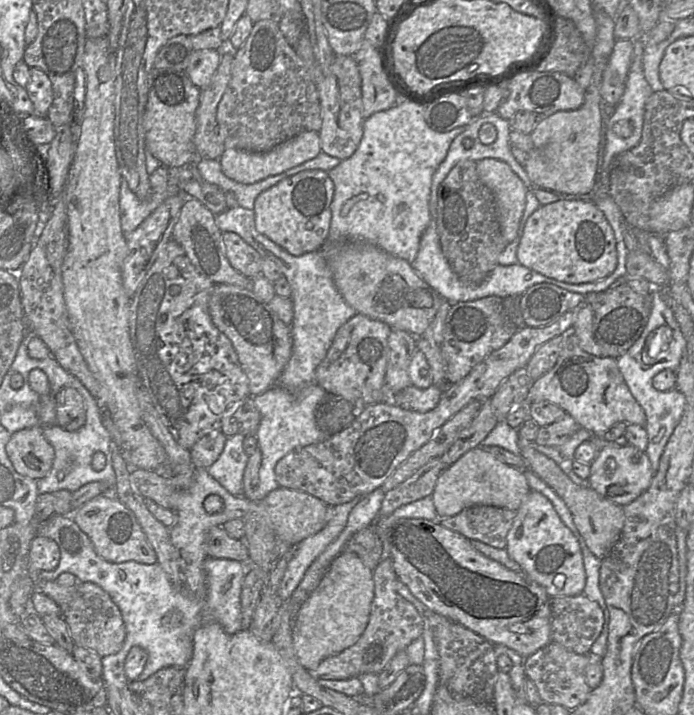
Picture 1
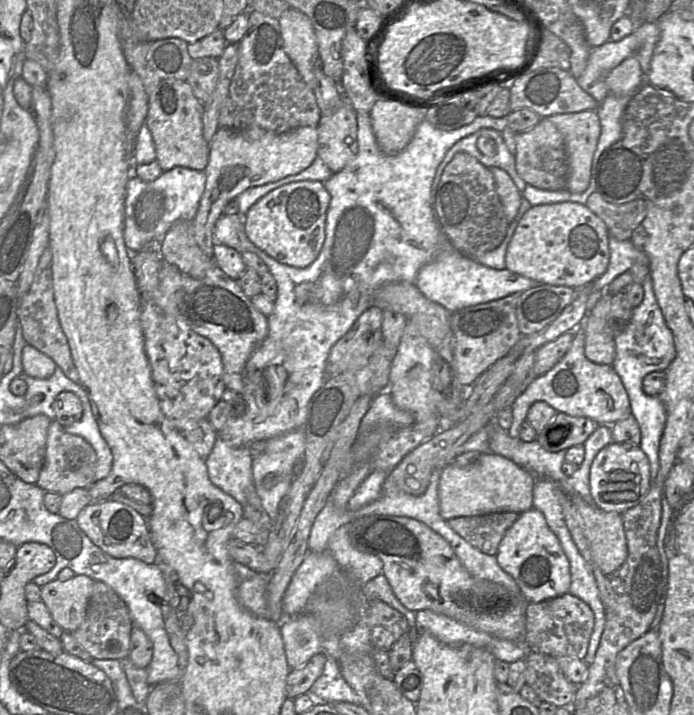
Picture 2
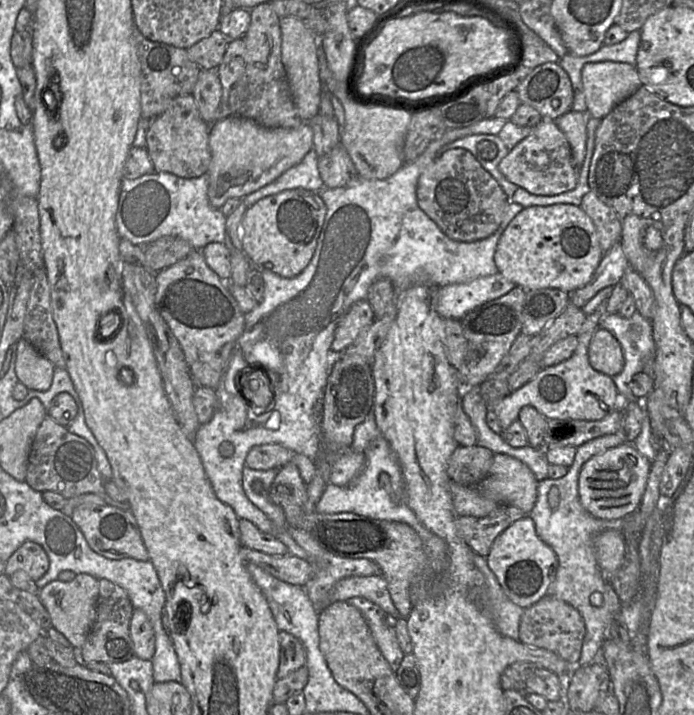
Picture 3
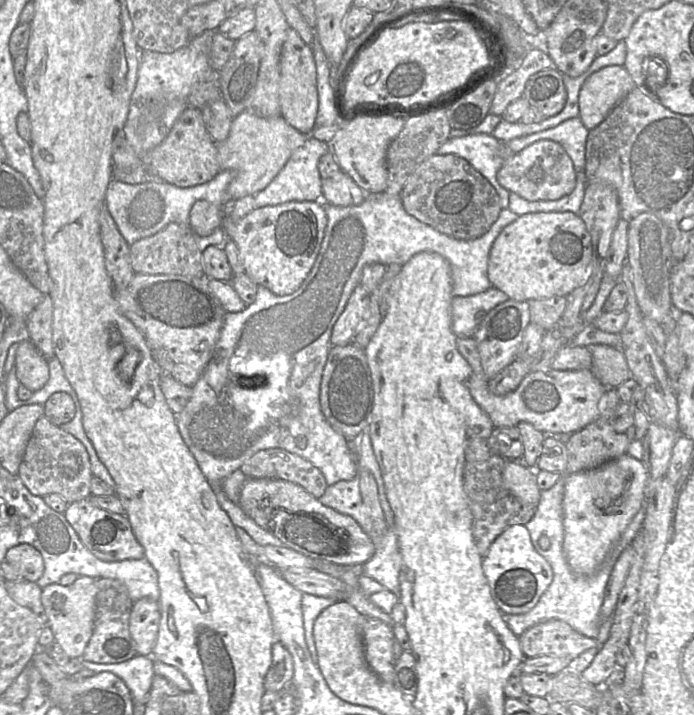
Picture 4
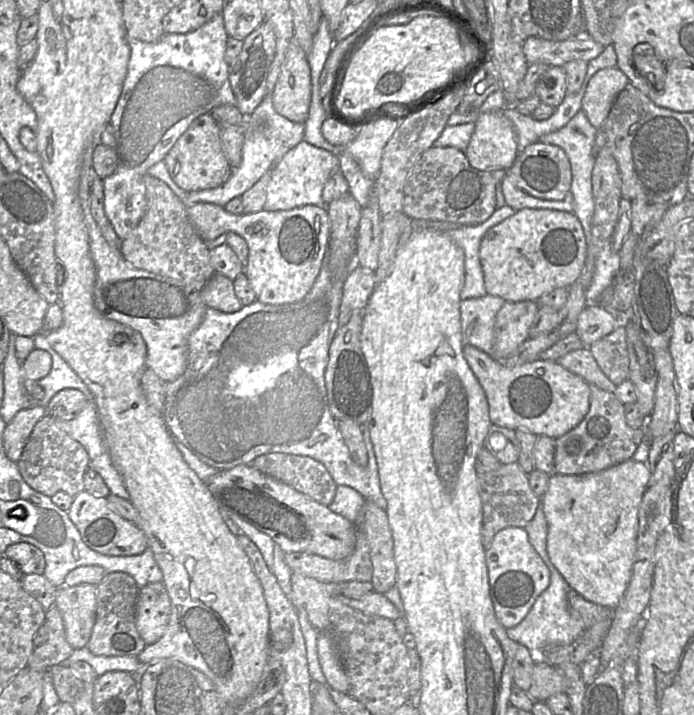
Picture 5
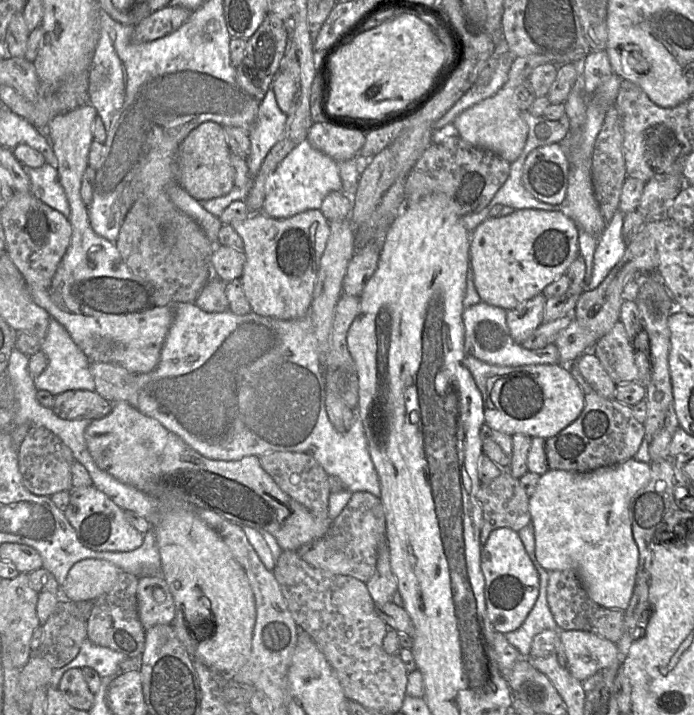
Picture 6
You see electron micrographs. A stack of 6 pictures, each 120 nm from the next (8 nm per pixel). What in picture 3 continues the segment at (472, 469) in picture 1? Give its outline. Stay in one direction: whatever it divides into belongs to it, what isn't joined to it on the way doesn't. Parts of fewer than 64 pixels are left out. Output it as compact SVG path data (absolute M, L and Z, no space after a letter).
M495 454L488 475L474 486L463 486L450 482L452 504L457 516L485 517L501 504L515 506L526 515L534 508L537 500L538 480L521 461L504 454Z

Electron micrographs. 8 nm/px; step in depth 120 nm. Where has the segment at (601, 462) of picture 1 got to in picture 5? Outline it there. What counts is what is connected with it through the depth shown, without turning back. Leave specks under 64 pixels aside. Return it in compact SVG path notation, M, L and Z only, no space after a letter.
M633 459L596 473L550 475L547 490L541 498L548 524L547 553L571 589L588 601L615 610L624 596L637 548L638 509L649 479L648 465Z

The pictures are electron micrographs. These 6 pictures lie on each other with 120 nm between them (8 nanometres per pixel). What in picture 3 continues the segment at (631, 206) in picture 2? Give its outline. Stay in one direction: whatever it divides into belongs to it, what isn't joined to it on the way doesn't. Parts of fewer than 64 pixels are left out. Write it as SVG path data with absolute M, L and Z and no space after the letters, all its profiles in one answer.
M589 191L579 205L593 221L604 255L617 242L621 242L622 226L615 210Z

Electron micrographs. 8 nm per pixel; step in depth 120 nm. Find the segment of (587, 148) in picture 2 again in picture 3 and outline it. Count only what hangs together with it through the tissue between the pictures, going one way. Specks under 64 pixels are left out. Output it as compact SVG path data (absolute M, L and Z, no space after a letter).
M570 110L554 120L569 142L577 171L585 158L587 123L590 117L588 111Z

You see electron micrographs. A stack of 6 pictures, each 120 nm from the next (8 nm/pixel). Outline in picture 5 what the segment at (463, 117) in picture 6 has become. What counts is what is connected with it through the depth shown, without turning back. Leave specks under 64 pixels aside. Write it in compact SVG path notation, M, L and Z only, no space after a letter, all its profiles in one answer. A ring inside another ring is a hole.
M587 35L564 41L529 37L522 43L522 50L528 65L543 63L549 66L563 66L573 60L589 62L599 56L604 48ZM502 111L480 113L465 155L478 170L508 171L518 157L517 135L513 123Z

